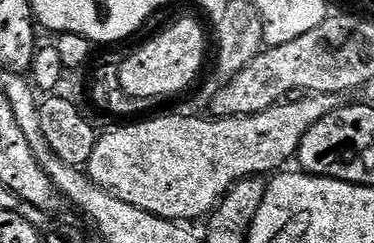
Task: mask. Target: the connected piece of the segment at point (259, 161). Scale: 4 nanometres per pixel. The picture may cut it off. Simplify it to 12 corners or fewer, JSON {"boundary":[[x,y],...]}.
{"boundary":[[315,93],[99,136],[91,180],[175,222],[297,154],[341,109]]}

